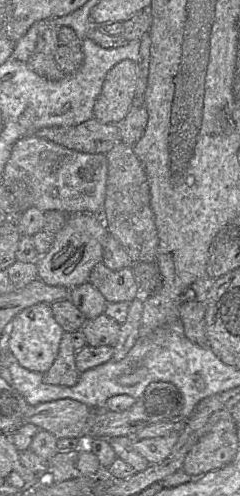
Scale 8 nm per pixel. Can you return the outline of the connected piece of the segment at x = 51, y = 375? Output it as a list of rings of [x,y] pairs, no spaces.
[[[64,333],[56,359],[50,369],[43,374],[43,382],[66,387],[76,385],[81,374],[75,365],[77,352],[73,347],[72,333]]]

